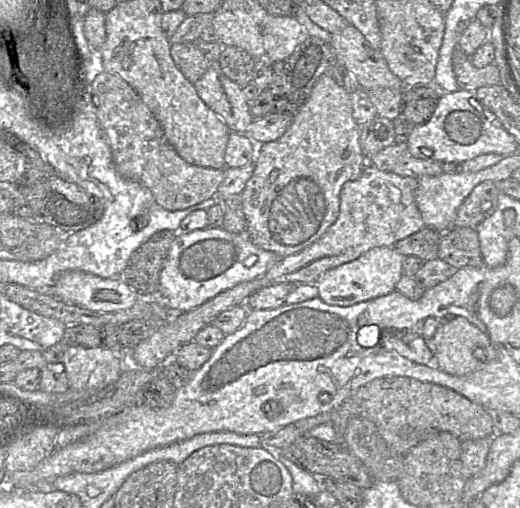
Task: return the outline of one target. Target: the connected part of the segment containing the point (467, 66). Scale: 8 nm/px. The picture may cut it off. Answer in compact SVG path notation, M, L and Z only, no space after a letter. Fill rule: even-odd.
M457 47L452 56L452 67L459 89L476 91L480 87L500 84L500 72L492 63L483 68L476 68L461 48Z

